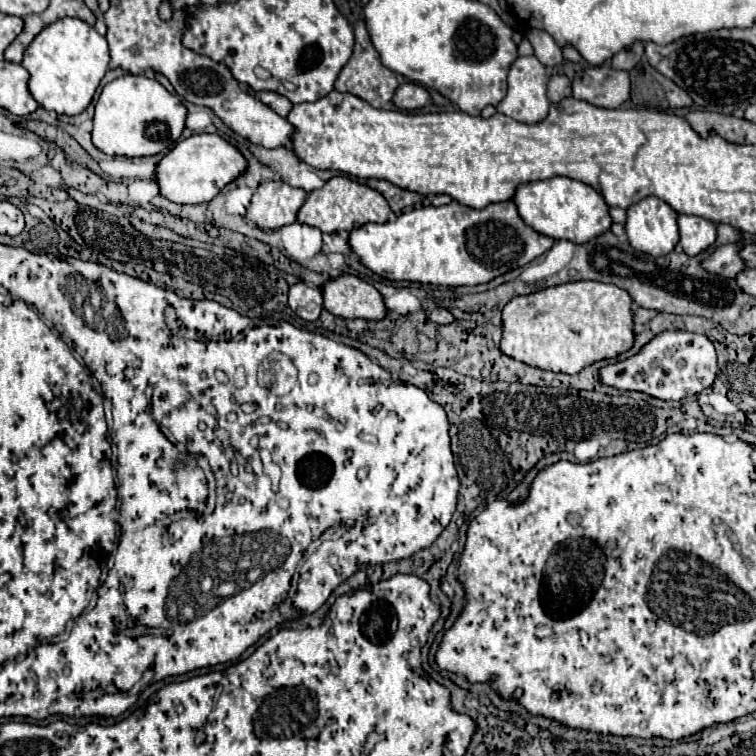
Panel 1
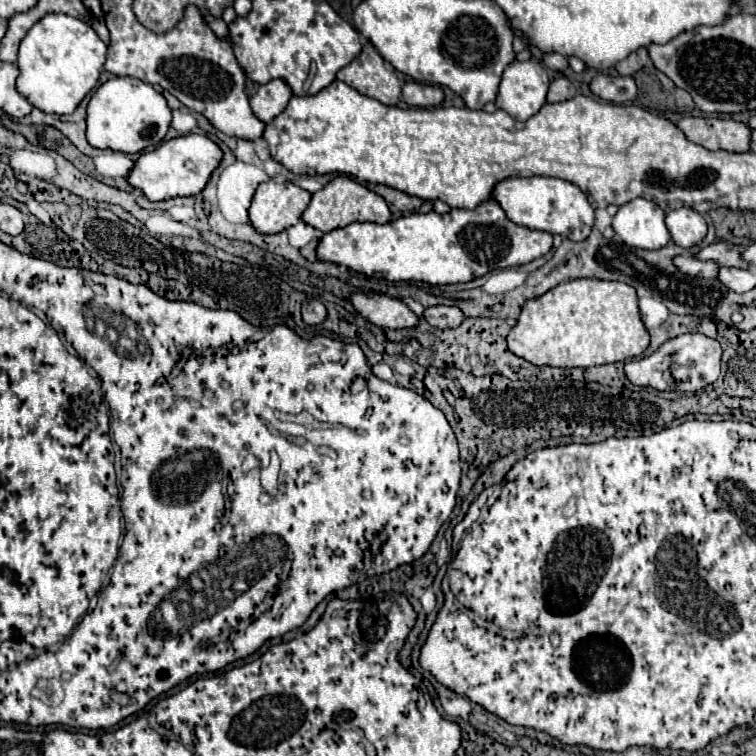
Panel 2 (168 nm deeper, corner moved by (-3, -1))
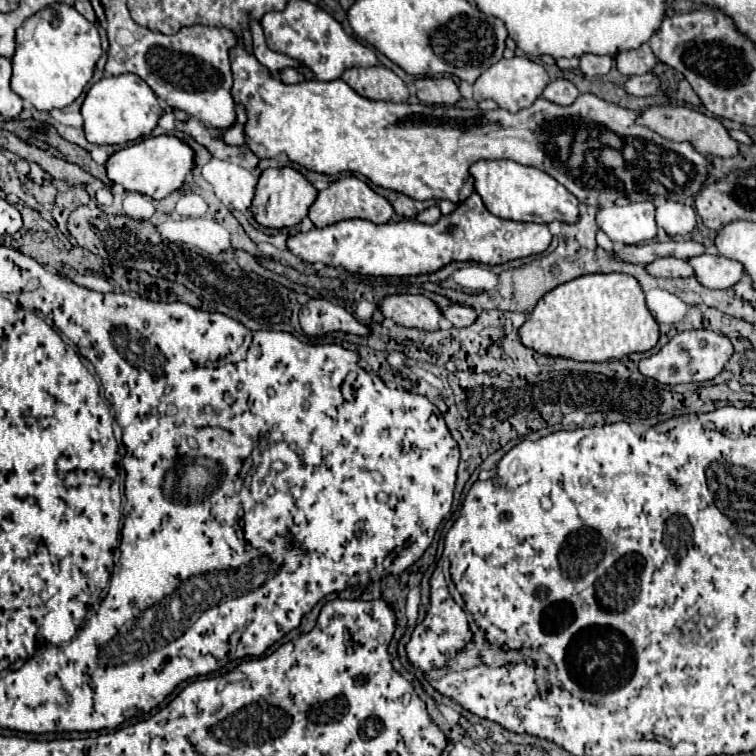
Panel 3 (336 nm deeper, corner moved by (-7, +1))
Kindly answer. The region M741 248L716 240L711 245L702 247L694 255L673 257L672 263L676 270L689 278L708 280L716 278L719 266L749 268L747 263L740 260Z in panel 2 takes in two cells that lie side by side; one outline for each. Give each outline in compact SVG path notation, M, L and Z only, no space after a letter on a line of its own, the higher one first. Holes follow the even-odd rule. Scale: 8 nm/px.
M716 240L711 245L702 247L691 258L701 262L716 262L719 266L749 268L749 265L740 260L741 246L730 245L725 241Z
M688 255L673 257L672 263L681 274L688 275L689 278L705 280L716 278L717 268L719 268L716 262L701 262Z

